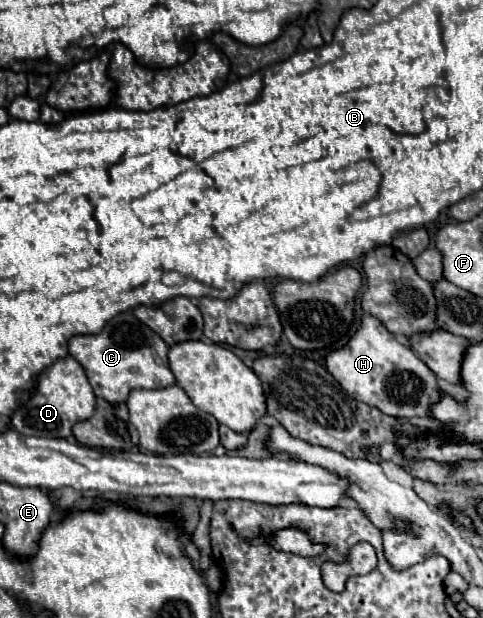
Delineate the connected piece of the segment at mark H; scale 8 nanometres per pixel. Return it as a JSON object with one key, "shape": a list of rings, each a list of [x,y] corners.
{"shape":[[[371,314],[363,316],[359,332],[345,348],[327,354],[325,364],[349,396],[375,406],[393,418],[429,418],[431,406],[441,400],[437,376],[433,376],[429,366],[417,358],[411,348],[399,344],[395,336]]]}

